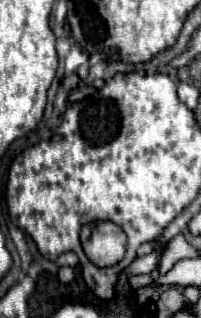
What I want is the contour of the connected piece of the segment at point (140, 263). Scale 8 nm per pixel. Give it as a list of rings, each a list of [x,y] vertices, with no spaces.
[[[161,244],[151,254],[135,258],[131,266],[131,274],[151,274],[159,266],[159,258],[161,258]]]

